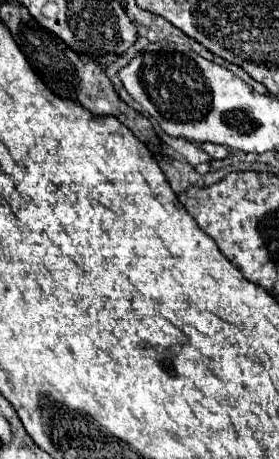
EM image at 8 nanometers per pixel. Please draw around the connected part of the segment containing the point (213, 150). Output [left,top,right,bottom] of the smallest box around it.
[198,143,230,159]

